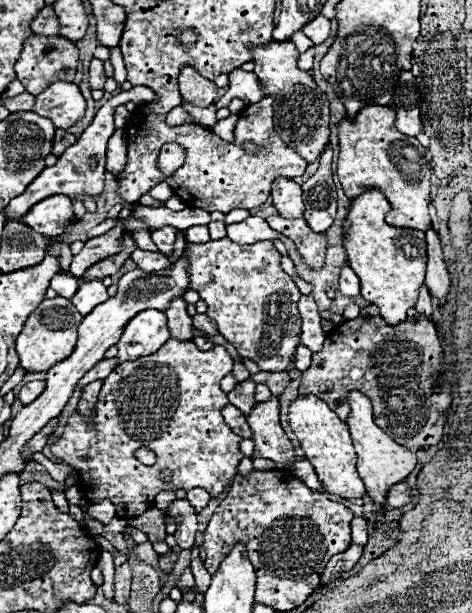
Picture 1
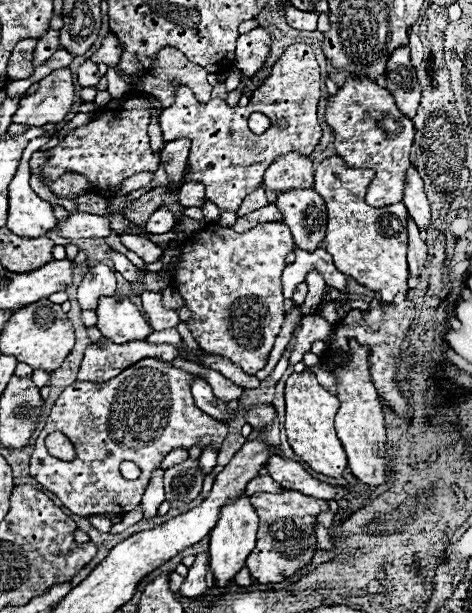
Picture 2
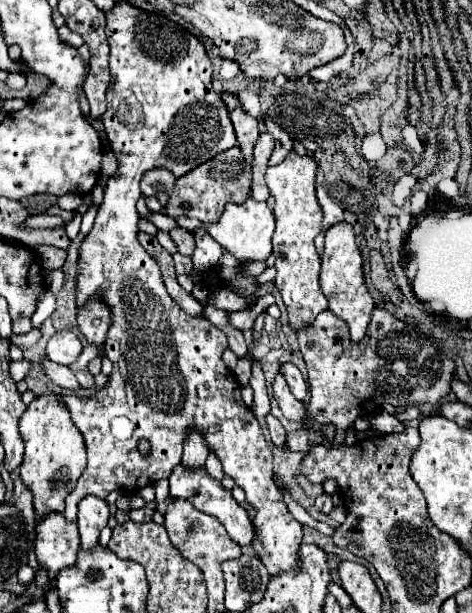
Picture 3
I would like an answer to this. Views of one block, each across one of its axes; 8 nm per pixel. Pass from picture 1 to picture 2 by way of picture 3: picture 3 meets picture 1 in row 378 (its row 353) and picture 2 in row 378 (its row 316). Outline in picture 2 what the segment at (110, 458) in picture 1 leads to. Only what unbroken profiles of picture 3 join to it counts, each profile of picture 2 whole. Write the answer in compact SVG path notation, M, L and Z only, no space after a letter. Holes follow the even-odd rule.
M142 358L140 362L132 364L130 368L122 370L118 376L114 376L108 382L94 384L94 382L74 382L70 384L56 400L52 406L52 412L46 420L44 430L40 432L32 460L30 460L30 474L52 494L56 494L66 508L70 508L78 516L88 516L88 514L126 514L134 510L142 494L152 478L152 472L160 466L162 458L176 450L176 448L186 448L190 450L192 446L200 446L202 450L208 446L222 448L224 438L228 436L228 426L226 422L214 420L206 416L192 400L190 396L190 382L194 380L196 374L188 374L182 368L174 368L172 364L158 360L158 358ZM50 432L62 432L70 438L76 450L76 460L72 462L62 462L56 460L46 452L44 438ZM124 460L134 462L140 468L140 476L136 480L126 480L120 474L120 464Z

